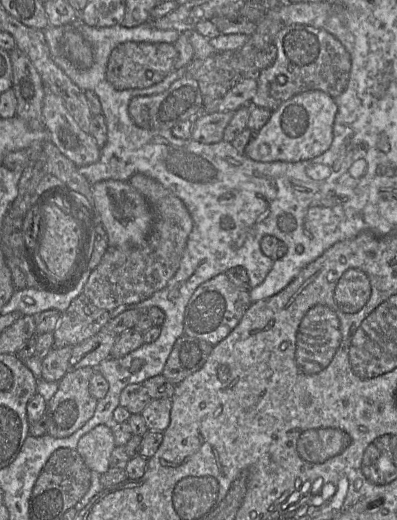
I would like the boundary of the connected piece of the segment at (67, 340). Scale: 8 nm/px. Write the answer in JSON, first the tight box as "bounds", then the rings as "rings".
{"bounds":[53,294,111,348],"rings":[[[84,294],[61,313],[53,331],[54,348],[76,346],[99,333],[111,319],[110,312],[96,307]]]}

